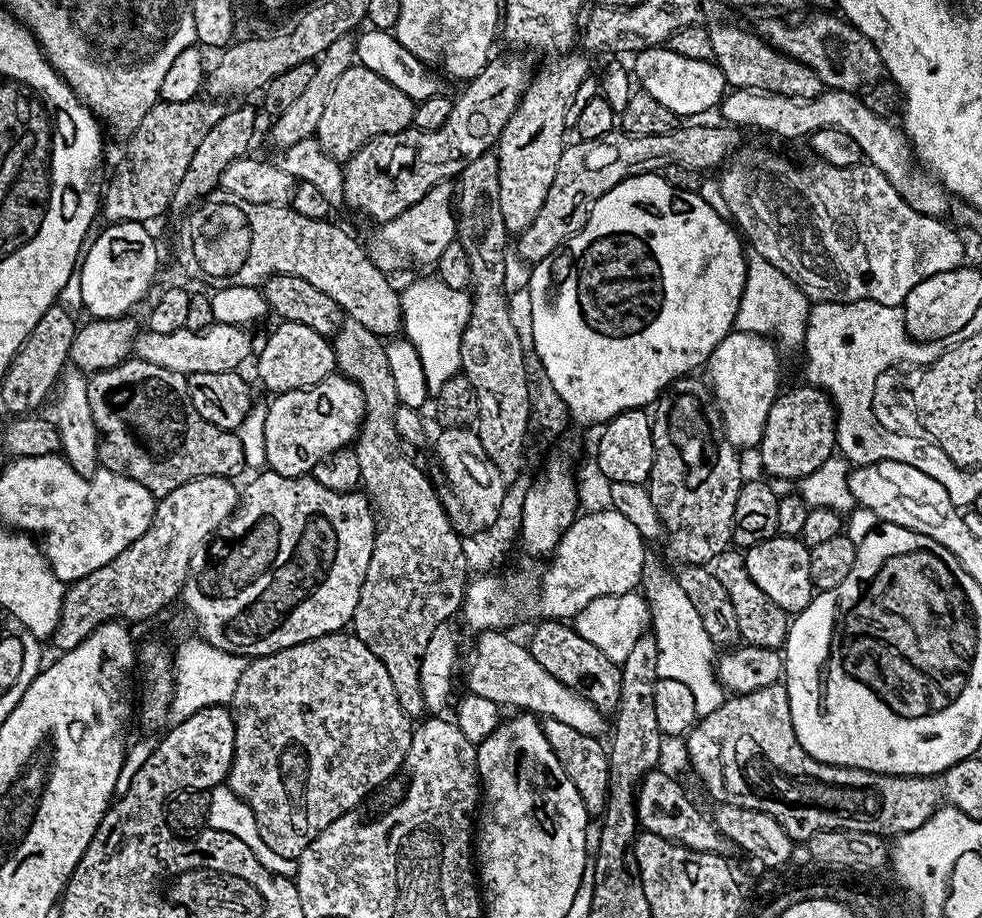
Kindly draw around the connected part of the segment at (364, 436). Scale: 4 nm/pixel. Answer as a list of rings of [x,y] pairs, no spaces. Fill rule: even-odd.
[[[365,421],[361,424],[354,442],[362,488],[378,515],[379,528],[366,578],[363,579],[362,590],[359,591],[358,606],[352,615],[351,627],[353,635],[365,642],[366,648],[386,666],[402,710],[405,710],[410,718],[416,718],[416,715],[425,711],[420,670],[426,645],[430,642],[435,627],[453,619],[452,616],[455,613],[457,615],[463,607],[464,589],[467,588],[470,573],[462,551],[461,535],[449,522],[439,493],[436,494],[433,484],[423,470],[404,456],[403,449],[404,443],[396,426],[368,428]]]

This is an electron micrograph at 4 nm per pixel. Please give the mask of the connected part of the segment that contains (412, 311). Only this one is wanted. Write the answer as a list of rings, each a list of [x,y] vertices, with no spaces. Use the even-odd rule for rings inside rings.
[[[424,280],[400,292],[402,332],[421,358],[429,393],[440,391],[450,378],[460,372],[462,334],[471,313],[472,298],[467,291],[450,290],[450,286],[439,282],[431,284]]]

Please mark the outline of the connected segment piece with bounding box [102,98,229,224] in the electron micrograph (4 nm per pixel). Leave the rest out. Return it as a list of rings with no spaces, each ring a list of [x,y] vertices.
[[[197,98],[186,102],[160,100],[155,104],[146,118],[142,118],[136,131],[127,137],[128,168],[124,164],[118,165],[108,189],[103,189],[102,216],[105,216],[105,221],[108,224],[144,224],[158,219],[164,211],[167,213],[174,190],[178,190],[178,182],[182,182],[190,166],[190,158],[194,158],[194,150],[198,150],[210,129],[222,122],[228,110],[229,105],[216,98]]]

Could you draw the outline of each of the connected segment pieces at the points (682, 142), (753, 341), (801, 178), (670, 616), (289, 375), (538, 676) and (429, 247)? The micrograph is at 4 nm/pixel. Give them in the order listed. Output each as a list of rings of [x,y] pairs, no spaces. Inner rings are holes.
[[[688,122],[685,123],[688,124],[685,128],[683,125],[677,127],[675,132],[657,136],[630,136],[623,130],[616,130],[610,138],[577,139],[576,144],[569,143],[558,162],[558,170],[554,174],[554,182],[546,194],[542,210],[538,210],[534,222],[530,222],[530,226],[519,233],[517,240],[520,241],[516,244],[516,252],[525,260],[525,265],[537,264],[539,260],[545,260],[547,256],[565,247],[575,232],[583,230],[598,198],[614,190],[614,186],[626,178],[656,174],[672,164],[680,164],[704,174],[707,173],[707,168],[719,169],[741,151],[741,129],[735,126],[711,128],[708,124],[700,123],[704,122]]]
[[[733,330],[726,338],[722,338],[722,342],[718,342],[708,359],[706,380],[711,387],[716,407],[720,409],[724,436],[737,450],[755,449],[759,445],[770,406],[774,406],[776,397],[782,391],[780,356],[775,347],[777,345],[767,336]]]
[[[752,148],[749,152],[747,150],[741,151],[738,158],[733,159],[719,173],[719,175],[721,174],[720,196],[724,199],[725,206],[728,207],[729,213],[727,212],[727,215],[734,221],[735,227],[746,237],[751,251],[755,255],[766,258],[766,262],[778,266],[778,270],[782,270],[782,274],[786,274],[804,291],[809,301],[821,304],[849,304],[859,300],[869,300],[870,302],[882,302],[882,306],[900,308],[906,294],[910,294],[910,290],[914,290],[914,286],[918,286],[918,282],[939,272],[959,268],[965,263],[964,244],[960,241],[959,234],[950,225],[944,224],[948,222],[943,219],[927,216],[914,210],[914,206],[907,204],[902,198],[902,194],[898,194],[898,190],[894,190],[894,186],[890,186],[886,174],[882,174],[882,170],[878,170],[873,164],[867,162],[847,164],[846,167],[840,168],[835,162],[825,160],[816,160],[813,164],[795,164],[794,161],[787,160],[786,157],[779,156],[776,152],[767,152],[764,148]]]
[[[652,552],[645,553],[638,585],[645,600],[651,604],[652,628],[658,642],[658,674],[662,680],[672,678],[685,683],[694,694],[697,717],[702,717],[713,713],[726,698],[716,671],[716,645],[706,633],[698,610],[677,582],[675,573],[669,571],[664,566],[665,561],[661,560]]]
[[[280,322],[268,336],[264,345],[259,345],[256,372],[260,380],[269,388],[269,393],[279,394],[290,390],[302,390],[322,382],[337,371],[332,341],[329,337],[310,330],[298,322]],[[260,352],[260,357],[259,356]]]
[[[489,630],[479,633],[476,639],[476,653],[468,664],[468,688],[473,696],[481,696],[501,706],[517,704],[517,709],[540,715],[545,719],[563,722],[582,734],[590,734],[599,739],[609,729],[605,715],[600,712],[588,699],[582,698],[552,674],[543,670],[528,648],[510,637],[504,636],[503,631]]]
[[[445,182],[434,186],[422,199],[414,202],[414,206],[402,210],[402,214],[392,220],[383,221],[379,228],[380,237],[377,238],[376,245],[371,245],[370,255],[385,274],[391,273],[391,268],[396,264],[396,256],[413,260],[416,264],[435,265],[442,250],[454,243],[458,232],[458,220],[454,215],[453,185]]]

